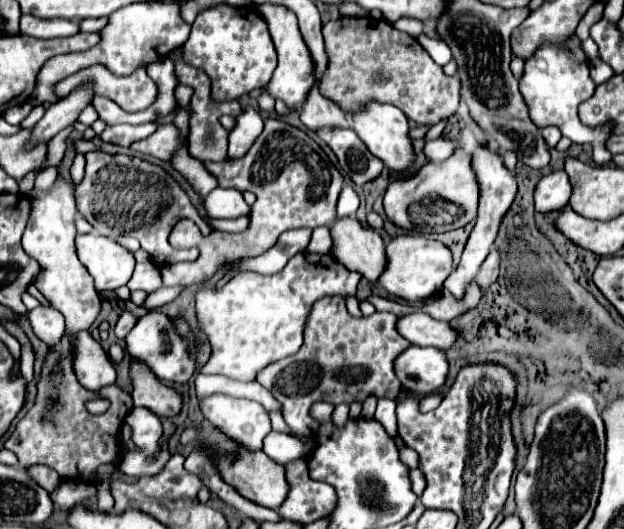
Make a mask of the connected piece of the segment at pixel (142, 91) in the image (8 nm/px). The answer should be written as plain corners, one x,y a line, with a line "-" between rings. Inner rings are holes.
90,66
86,70
80,70
72,78
66,78
66,80
58,82
56,94
60,98
64,98
72,90
76,90
84,84
92,84
94,94
112,98
126,112
146,110
158,96
158,88
148,78
146,70
138,68
136,74
132,74
128,78
118,78
114,74
108,74
108,70
104,66

